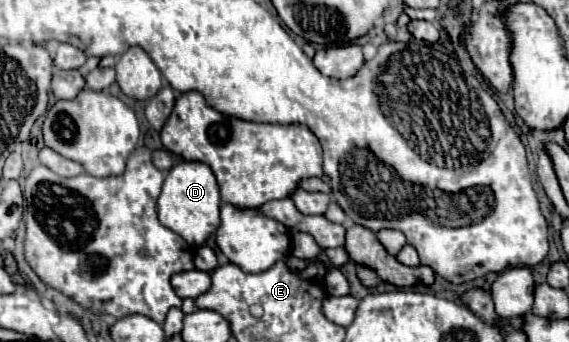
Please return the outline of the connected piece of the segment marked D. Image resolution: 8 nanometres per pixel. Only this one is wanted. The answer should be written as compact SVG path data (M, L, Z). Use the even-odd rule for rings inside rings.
M179 162L175 164L163 184L157 200L157 212L163 226L177 232L189 246L201 246L221 224L219 220L221 196L211 168L203 162Z

